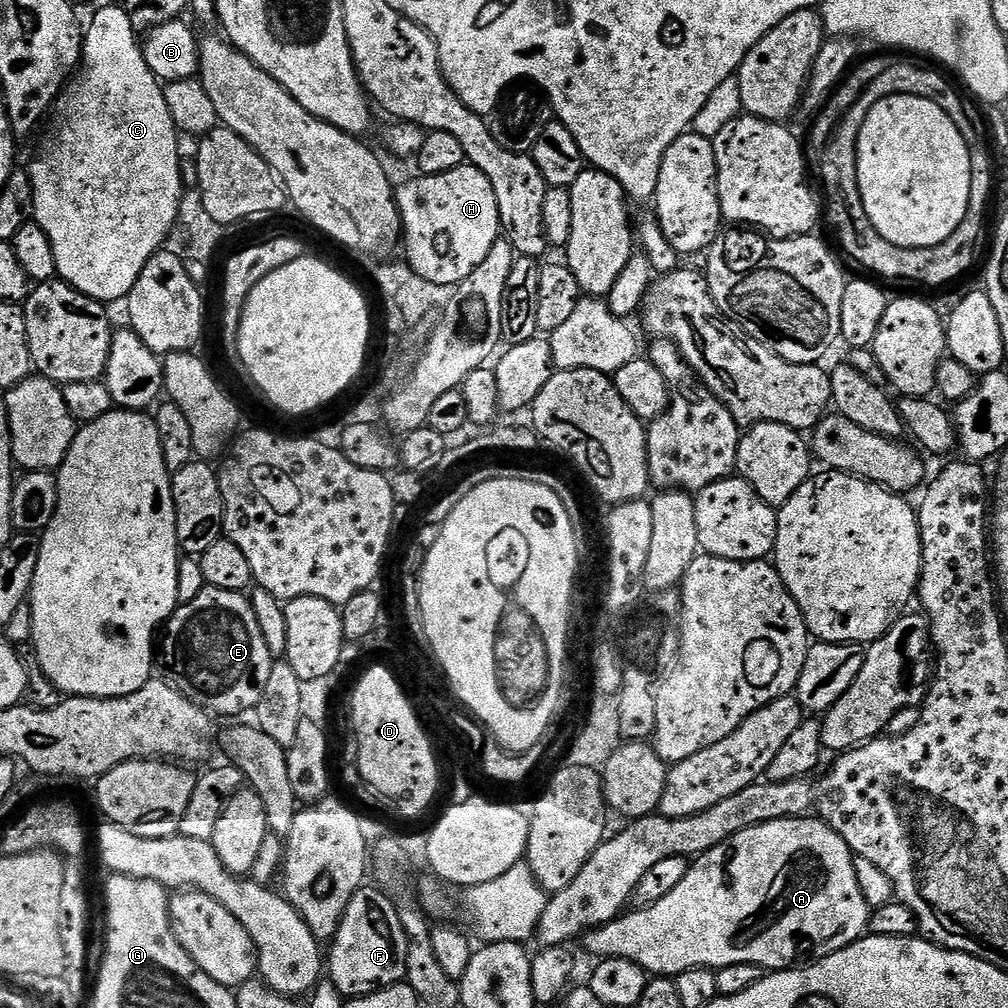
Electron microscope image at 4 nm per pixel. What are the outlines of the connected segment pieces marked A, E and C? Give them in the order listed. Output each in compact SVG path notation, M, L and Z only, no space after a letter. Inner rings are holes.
M805 819L803 822L785 822L782 820L771 820L758 826L750 826L738 834L734 834L726 842L714 846L714 850L705 852L704 855L695 857L689 863L686 878L666 894L666 898L661 898L659 902L654 902L647 906L637 907L637 912L633 910L625 911L616 919L603 924L600 928L594 928L583 937L582 945L590 955L596 956L600 960L629 960L638 966L642 966L644 971L656 978L675 978L682 975L686 970L695 968L710 968L719 970L726 966L735 964L753 964L765 970L788 970L797 963L796 960L803 952L809 952L812 958L823 958L850 946L855 940L864 939L870 928L870 921L873 909L862 892L862 886L858 882L856 873L856 857L853 856L850 846L841 836L832 829L823 819Z
M207 586L198 594L198 598L180 604L163 625L162 639L154 656L159 679L166 681L171 688L178 690L178 694L205 712L217 717L236 716L239 712L251 713L262 698L262 690L266 690L273 663L274 658L266 646L266 638L262 638L262 630L258 627L258 618L254 618L251 599L238 592Z
M108 4L105 8L98 9L93 14L92 21L83 29L82 55L78 71L65 83L64 91L57 96L54 105L56 133L53 134L52 141L45 146L44 153L30 164L34 186L32 207L34 220L42 226L42 230L46 230L46 238L50 238L50 246L54 246L57 277L71 288L77 288L84 296L99 300L105 306L112 306L115 300L123 301L127 298L134 282L138 282L138 274L142 274L146 262L150 262L150 258L154 258L154 254L167 245L164 243L177 227L180 218L180 199L184 197L186 191L184 176L180 173L180 144L176 141L178 129L174 118L170 118L170 106L166 106L164 89L161 81L157 80L156 75L150 70L150 66L146 66L142 40L132 22L132 16L127 8L116 4Z

